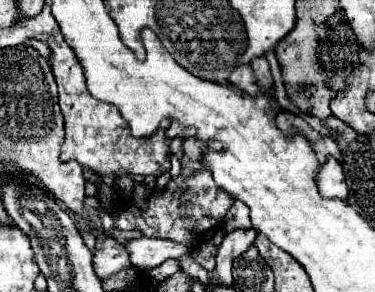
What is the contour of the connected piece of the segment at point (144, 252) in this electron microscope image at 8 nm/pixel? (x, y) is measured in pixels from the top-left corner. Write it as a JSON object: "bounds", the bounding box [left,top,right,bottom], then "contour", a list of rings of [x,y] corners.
{"bounds":[123,237,191,271],"contour":[[[139,237],[131,239],[123,245],[129,253],[129,261],[139,271],[149,271],[153,267],[159,267],[165,259],[179,259],[181,255],[191,253],[191,247],[179,245],[167,239],[151,239],[151,237]]]}

